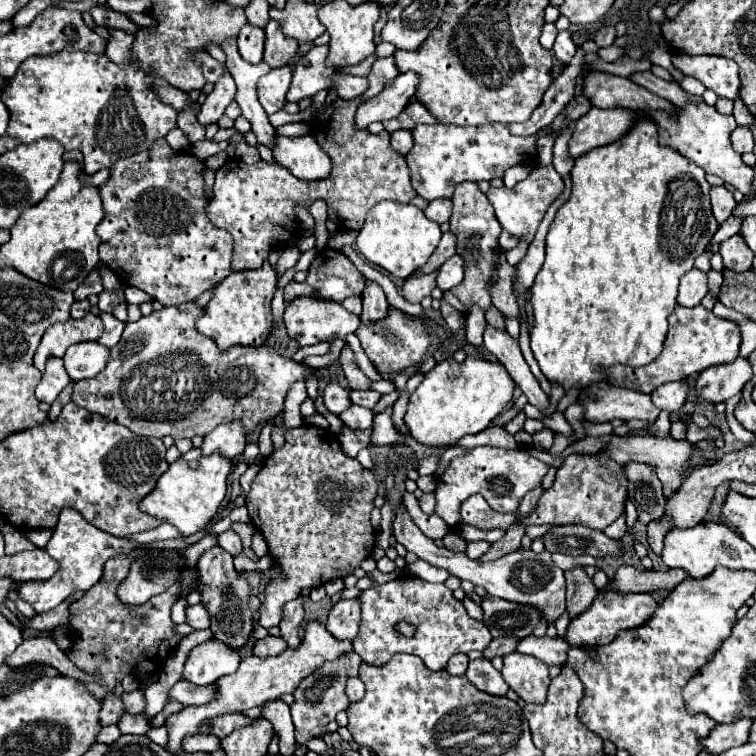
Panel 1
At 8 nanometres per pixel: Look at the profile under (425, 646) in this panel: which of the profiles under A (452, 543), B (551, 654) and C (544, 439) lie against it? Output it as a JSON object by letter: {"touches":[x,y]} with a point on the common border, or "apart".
{"A":"apart","B":"apart","C":"apart"}

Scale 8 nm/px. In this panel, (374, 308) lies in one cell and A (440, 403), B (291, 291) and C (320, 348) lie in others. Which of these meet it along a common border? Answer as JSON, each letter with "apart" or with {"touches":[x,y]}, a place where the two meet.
{"A":"apart","B":{"touches":[365,288]},"C":"apart"}

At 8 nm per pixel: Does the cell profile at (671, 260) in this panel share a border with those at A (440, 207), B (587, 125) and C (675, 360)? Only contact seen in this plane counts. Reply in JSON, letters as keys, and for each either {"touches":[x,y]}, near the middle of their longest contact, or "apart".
{"A":"apart","B":{"touches":[609,142]},"C":{"touches":[651,360]}}

